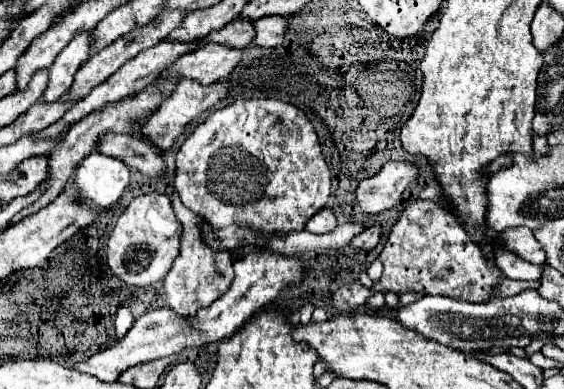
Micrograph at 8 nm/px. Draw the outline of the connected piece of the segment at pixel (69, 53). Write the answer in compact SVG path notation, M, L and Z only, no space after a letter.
M80 33L68 47L62 49L62 53L56 57L56 61L50 67L50 83L44 91L44 101L56 101L60 99L72 85L74 73L84 65L84 61L90 59L88 53L88 33Z

